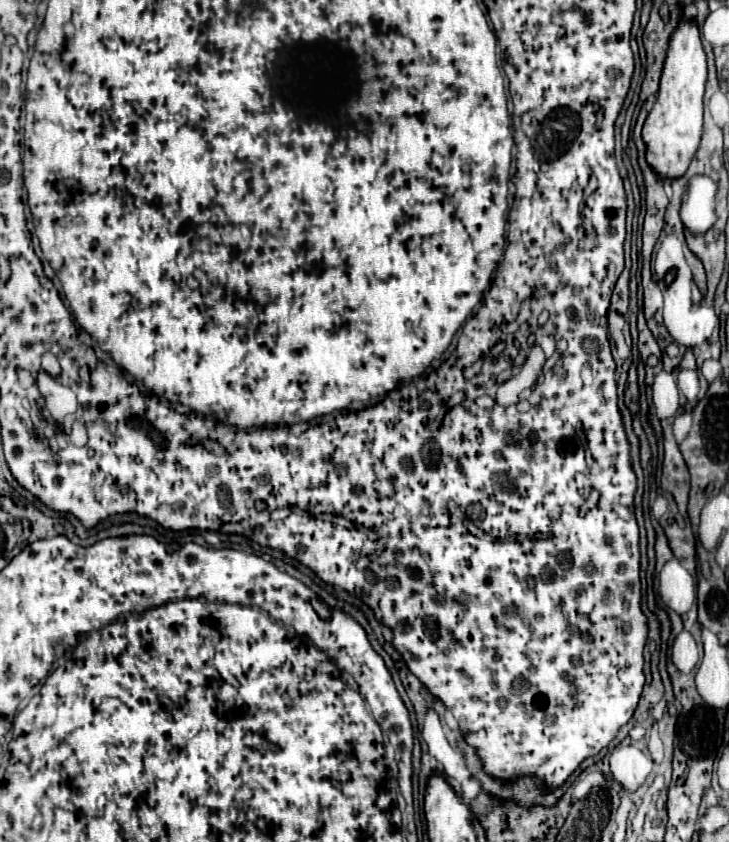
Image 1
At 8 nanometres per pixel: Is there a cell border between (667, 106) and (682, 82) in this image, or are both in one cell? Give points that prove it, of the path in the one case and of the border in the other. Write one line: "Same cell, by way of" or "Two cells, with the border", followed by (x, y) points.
Same cell, by way of (673, 94)

